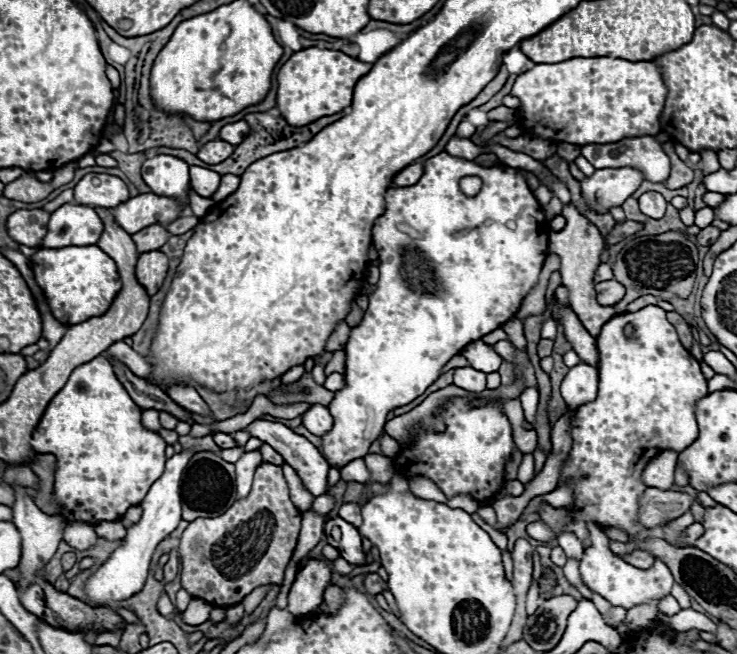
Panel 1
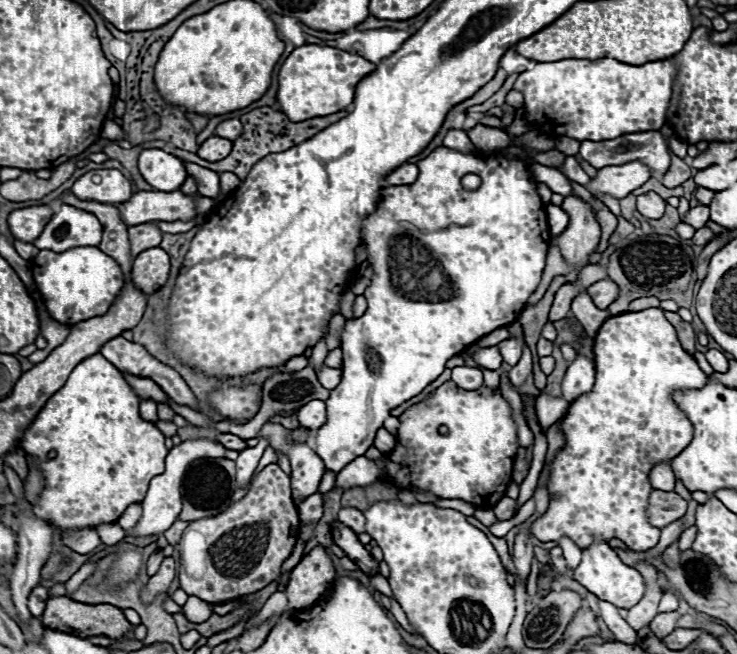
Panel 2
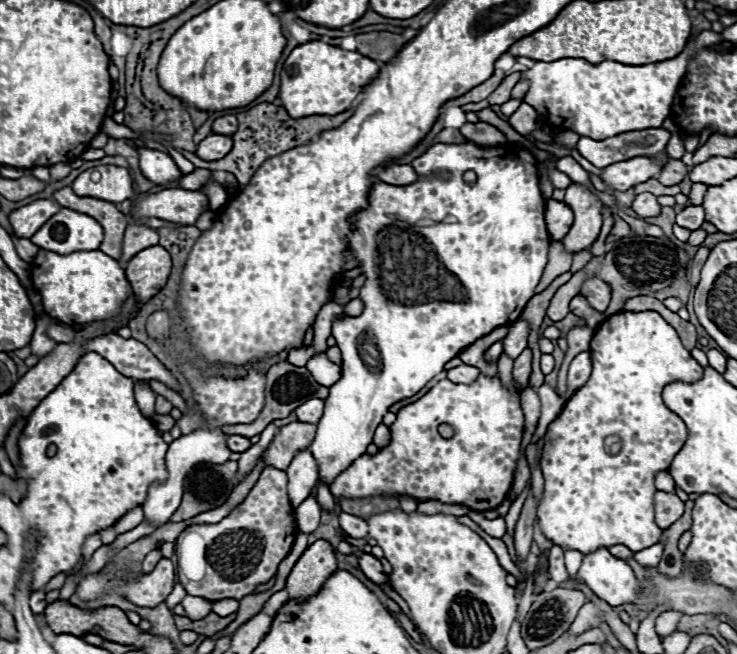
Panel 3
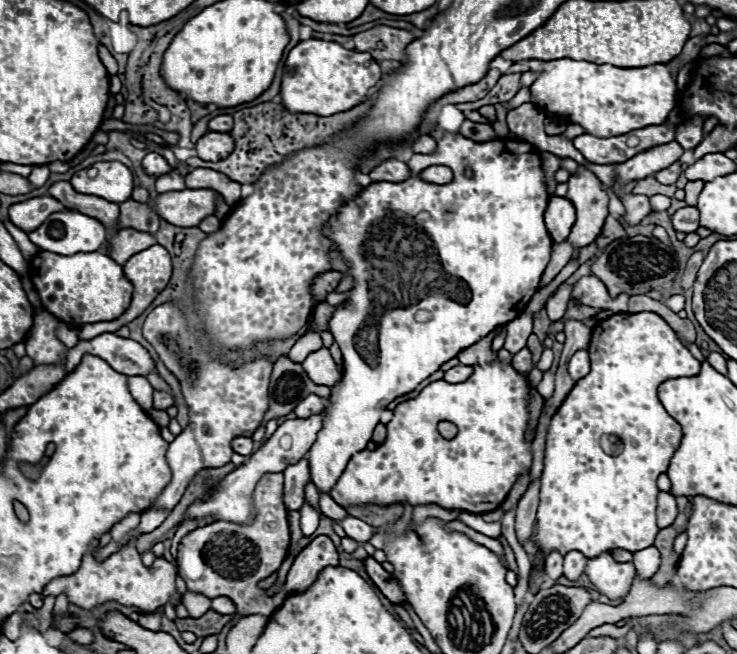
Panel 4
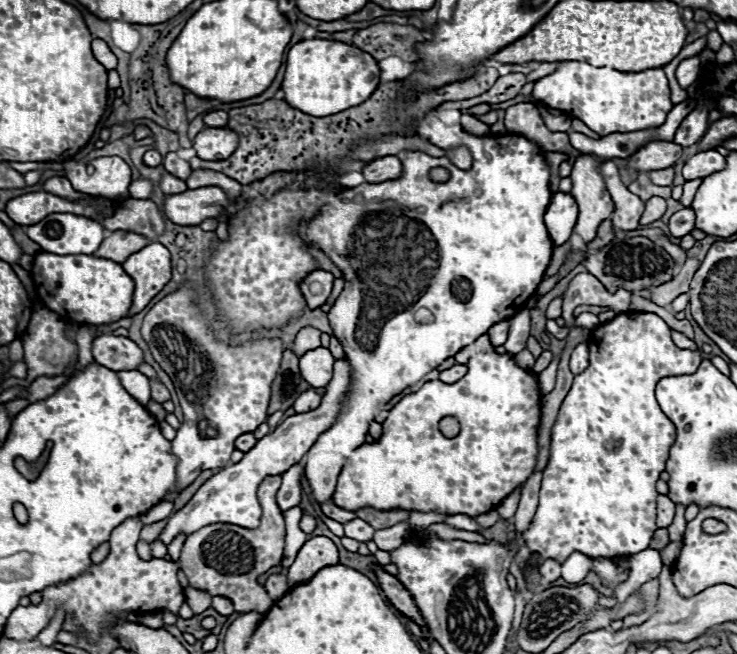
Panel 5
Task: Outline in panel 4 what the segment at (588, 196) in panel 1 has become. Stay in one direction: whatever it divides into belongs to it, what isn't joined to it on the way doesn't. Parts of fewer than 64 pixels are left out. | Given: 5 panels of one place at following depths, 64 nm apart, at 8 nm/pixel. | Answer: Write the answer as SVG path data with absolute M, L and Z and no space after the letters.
M674 140L656 148L650 148L642 154L636 154L634 158L620 162L614 166L614 182L628 184L634 180L644 180L646 176L652 176L672 162L676 162L682 156L684 148Z

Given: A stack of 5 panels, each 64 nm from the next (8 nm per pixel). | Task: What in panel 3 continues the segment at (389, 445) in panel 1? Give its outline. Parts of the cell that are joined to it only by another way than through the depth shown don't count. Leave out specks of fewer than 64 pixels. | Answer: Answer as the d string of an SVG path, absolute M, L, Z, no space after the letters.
M380 424L380 426L376 428L376 434L374 434L374 444L376 444L378 448L386 448L386 446L390 444L390 430L388 430L388 426Z

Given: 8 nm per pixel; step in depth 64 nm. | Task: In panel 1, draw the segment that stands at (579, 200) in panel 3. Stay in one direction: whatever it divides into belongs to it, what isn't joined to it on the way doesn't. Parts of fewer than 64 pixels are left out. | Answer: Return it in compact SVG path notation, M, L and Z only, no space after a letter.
M568 204L564 210L562 210L562 216L566 218L566 228L560 230L560 232L552 232L550 238L548 238L548 252L552 254L558 254L560 260L562 260L562 286L568 288L568 302L570 302L570 308L578 314L580 322L584 324L584 328L592 334L592 336L598 336L600 334L600 328L610 320L614 318L618 312L612 308L612 306L602 306L598 304L596 300L596 282L594 282L594 276L596 276L596 268L602 264L600 262L600 256L604 252L604 238L600 236L598 228L594 224L590 224L588 218L584 218L576 208L574 204Z

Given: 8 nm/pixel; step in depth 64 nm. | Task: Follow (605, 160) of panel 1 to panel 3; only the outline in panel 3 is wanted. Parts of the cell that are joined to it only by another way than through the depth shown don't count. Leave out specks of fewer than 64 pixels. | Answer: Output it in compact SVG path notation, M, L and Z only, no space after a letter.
M648 128L648 130L634 130L626 134L618 134L606 140L592 140L580 138L578 152L592 162L596 168L606 168L616 162L624 162L636 156L648 156L666 164L666 142L670 140L670 132L664 128Z

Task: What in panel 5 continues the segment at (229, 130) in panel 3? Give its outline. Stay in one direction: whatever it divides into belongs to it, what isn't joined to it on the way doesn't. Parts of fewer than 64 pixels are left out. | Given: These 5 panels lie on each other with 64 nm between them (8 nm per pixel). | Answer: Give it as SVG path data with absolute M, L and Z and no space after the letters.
M224 110L220 112L208 112L204 116L204 122L208 128L226 128L228 126L228 114Z

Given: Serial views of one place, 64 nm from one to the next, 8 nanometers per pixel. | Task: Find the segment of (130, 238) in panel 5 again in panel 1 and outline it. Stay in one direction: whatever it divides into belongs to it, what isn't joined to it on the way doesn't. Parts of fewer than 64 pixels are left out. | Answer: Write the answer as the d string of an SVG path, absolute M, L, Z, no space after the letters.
M152 224L136 234L132 234L134 242L136 242L136 248L140 254L144 252L150 252L150 250L160 250L162 248L162 242L166 242L168 238L168 230L162 226L162 224Z

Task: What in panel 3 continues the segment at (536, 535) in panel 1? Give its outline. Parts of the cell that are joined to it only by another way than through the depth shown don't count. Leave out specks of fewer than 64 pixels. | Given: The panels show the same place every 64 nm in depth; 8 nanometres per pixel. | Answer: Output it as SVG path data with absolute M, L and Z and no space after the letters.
M644 310L644 312L618 312L610 318L606 318L594 332L592 344L590 344L590 354L592 354L592 376L588 380L588 384L584 388L580 388L564 406L564 410L560 412L560 416L548 426L548 434L546 434L546 446L542 452L542 474L544 474L544 498L542 504L538 506L538 528L542 532L544 538L552 540L554 544L562 546L562 548L574 548L580 550L582 554L594 552L600 546L612 546L612 544L624 544L628 546L632 552L640 552L644 548L650 548L654 544L658 544L660 536L662 536L662 528L658 528L654 524L654 476L660 470L668 470L672 458L678 454L678 450L682 450L686 438L688 438L688 430L686 424L682 422L682 418L678 418L662 400L662 390L676 380L682 382L698 382L698 378L702 378L704 368L690 356L690 352L682 346L676 330L654 310Z

